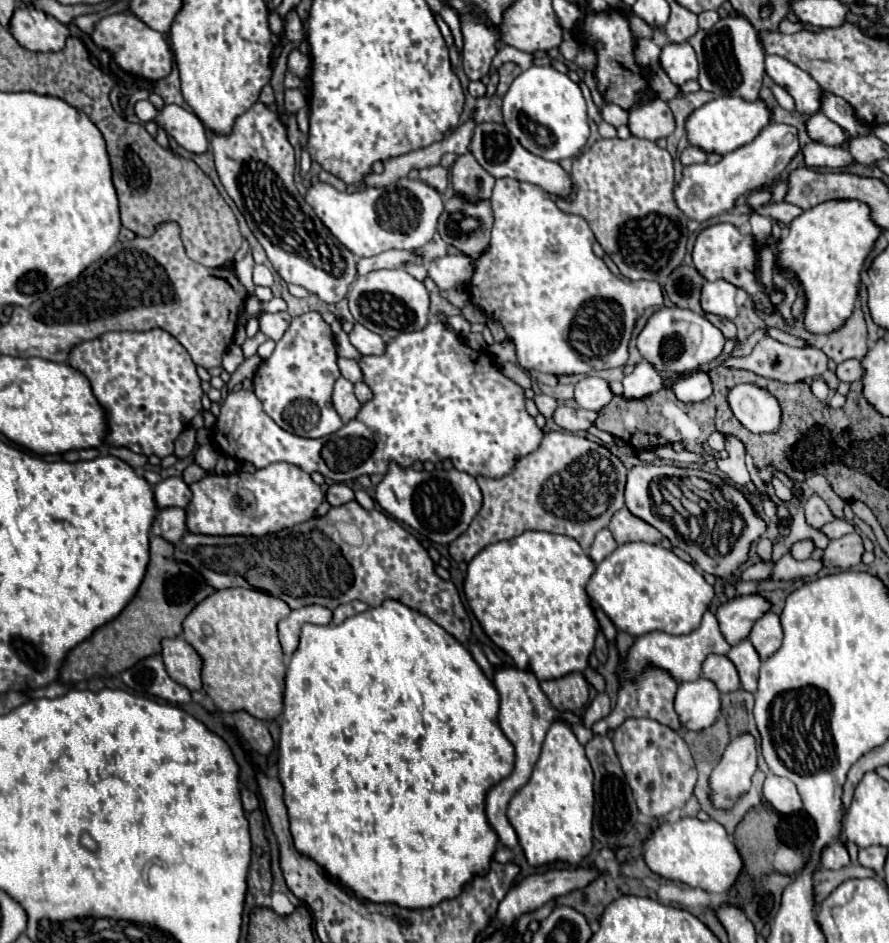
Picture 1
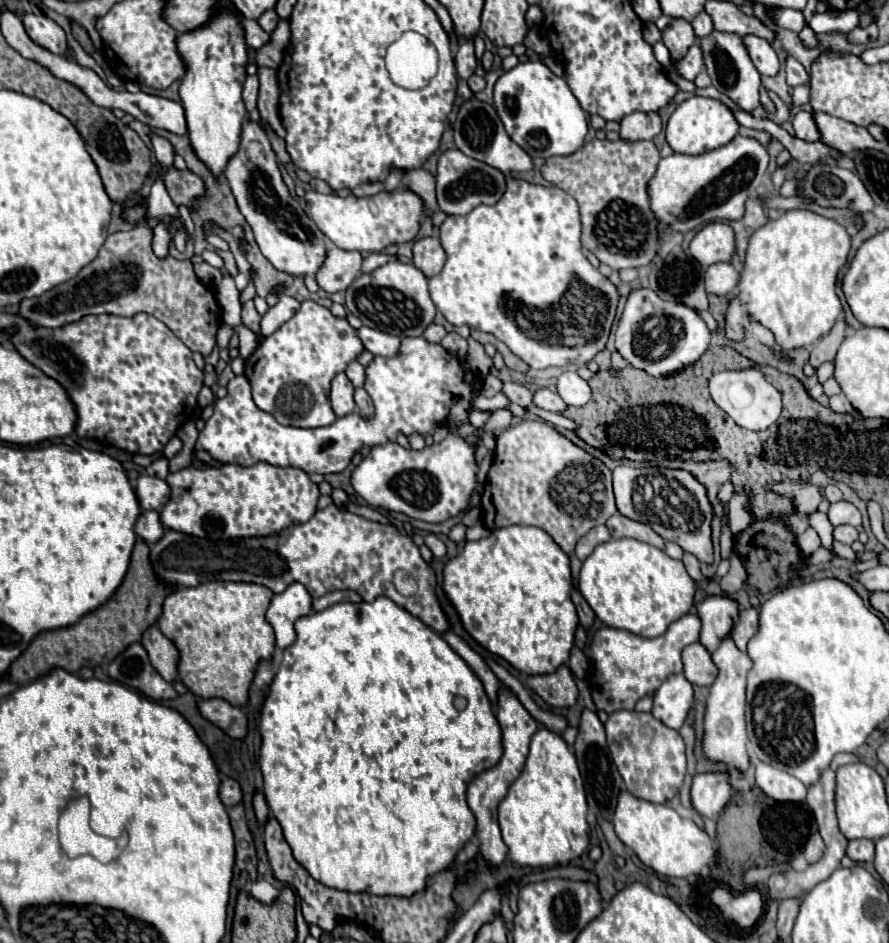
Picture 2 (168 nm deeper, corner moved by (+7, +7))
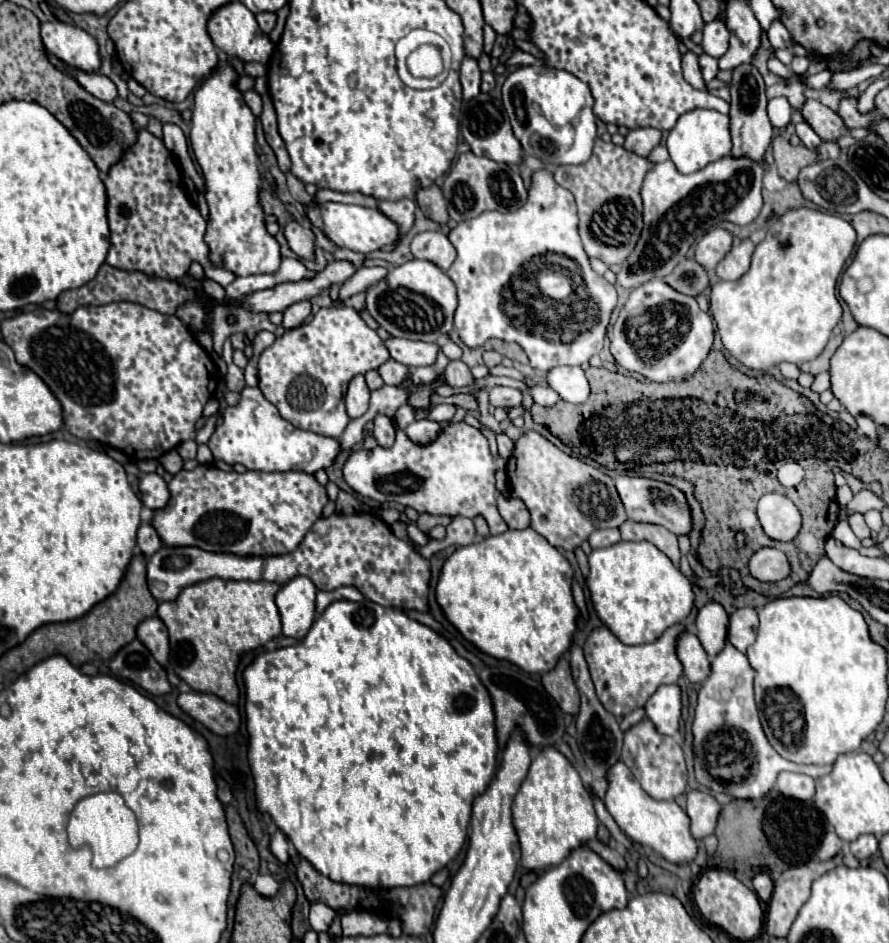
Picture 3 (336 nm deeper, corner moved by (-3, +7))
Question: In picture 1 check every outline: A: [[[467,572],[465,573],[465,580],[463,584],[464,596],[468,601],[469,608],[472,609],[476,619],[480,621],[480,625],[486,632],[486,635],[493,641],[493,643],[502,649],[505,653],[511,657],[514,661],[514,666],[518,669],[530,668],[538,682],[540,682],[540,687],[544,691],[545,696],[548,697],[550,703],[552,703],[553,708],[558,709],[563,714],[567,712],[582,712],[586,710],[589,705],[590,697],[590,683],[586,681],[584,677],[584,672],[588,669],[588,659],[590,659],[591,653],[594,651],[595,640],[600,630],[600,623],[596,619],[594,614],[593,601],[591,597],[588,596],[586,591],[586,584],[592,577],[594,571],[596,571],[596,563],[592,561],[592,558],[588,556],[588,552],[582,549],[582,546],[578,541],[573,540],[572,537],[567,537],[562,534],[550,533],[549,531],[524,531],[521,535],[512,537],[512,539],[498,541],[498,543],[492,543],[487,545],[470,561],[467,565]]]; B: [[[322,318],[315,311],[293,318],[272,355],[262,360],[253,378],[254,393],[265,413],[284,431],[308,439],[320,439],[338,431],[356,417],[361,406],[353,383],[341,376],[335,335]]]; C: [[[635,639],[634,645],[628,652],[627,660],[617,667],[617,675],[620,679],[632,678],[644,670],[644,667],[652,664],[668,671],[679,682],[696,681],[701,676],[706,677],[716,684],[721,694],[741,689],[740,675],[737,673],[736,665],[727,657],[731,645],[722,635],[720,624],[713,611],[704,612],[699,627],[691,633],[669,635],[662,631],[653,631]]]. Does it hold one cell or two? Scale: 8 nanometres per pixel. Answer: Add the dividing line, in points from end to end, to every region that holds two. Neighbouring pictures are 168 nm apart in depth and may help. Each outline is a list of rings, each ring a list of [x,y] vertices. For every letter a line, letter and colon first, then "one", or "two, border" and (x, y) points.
A: two, border (583, 673), (579, 671), (570, 672), (557, 678), (544, 679), (540, 682)
B: two, border (340, 375), (333, 382), (330, 399), (337, 415), (344, 423)
C: two, border (726, 656), (711, 653), (701, 665), (702, 675)

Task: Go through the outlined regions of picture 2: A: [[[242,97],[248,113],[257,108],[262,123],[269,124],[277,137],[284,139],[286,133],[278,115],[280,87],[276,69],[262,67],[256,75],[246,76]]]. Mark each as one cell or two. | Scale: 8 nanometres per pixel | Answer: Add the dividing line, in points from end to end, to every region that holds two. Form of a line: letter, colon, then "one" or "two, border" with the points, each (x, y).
A: two, border (257, 75), (257, 91), (256, 107)

